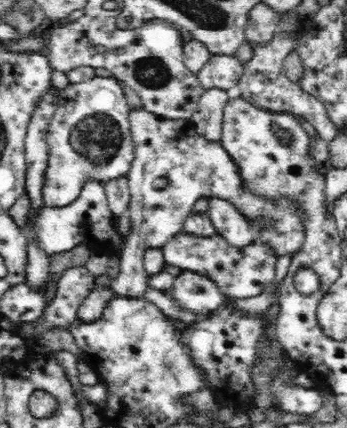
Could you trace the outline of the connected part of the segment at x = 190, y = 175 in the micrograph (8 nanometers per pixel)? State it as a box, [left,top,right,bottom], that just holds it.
[109,110,307,299]

